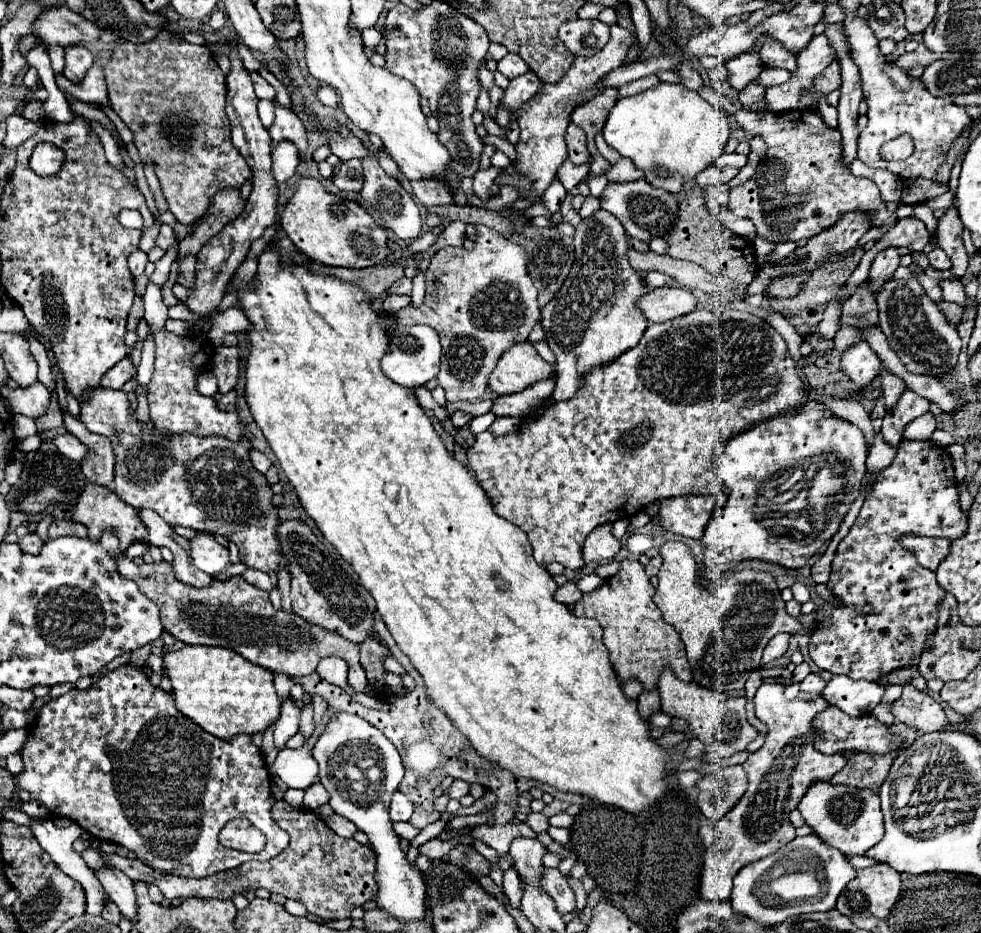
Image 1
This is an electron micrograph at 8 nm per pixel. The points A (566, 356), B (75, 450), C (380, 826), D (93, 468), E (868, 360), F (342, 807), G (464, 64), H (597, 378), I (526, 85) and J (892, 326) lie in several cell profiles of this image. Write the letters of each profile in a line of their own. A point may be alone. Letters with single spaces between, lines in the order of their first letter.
A
B
C F
D
E
G
H
I
J

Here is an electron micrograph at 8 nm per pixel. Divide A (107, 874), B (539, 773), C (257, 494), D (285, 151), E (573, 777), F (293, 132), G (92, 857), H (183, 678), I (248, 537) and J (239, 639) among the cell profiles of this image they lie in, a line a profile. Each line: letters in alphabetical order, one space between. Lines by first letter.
A
B E
C I
D
F
G
H
J

